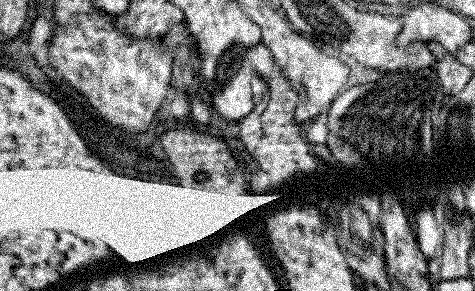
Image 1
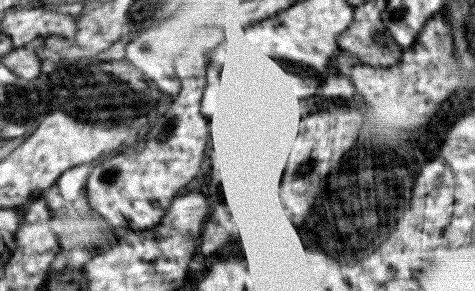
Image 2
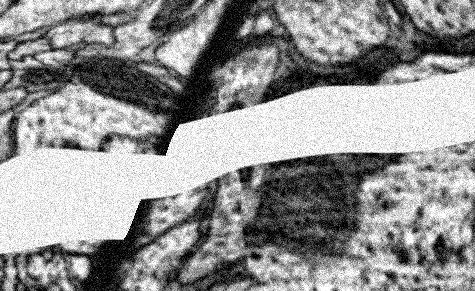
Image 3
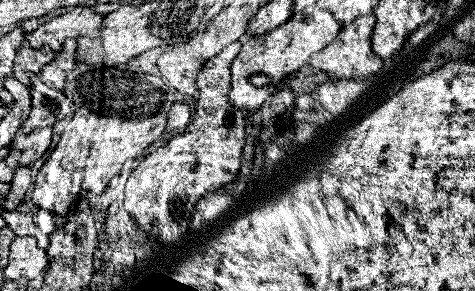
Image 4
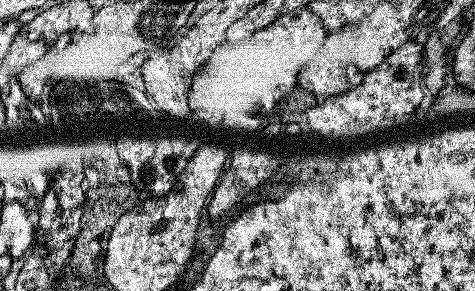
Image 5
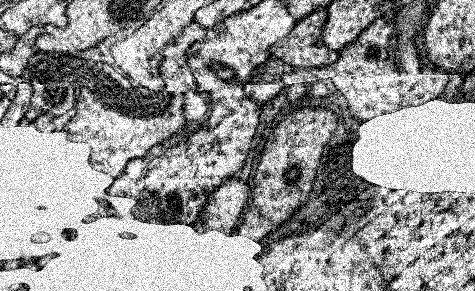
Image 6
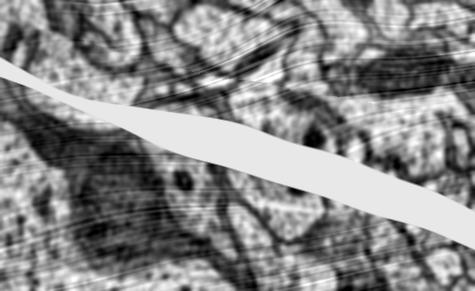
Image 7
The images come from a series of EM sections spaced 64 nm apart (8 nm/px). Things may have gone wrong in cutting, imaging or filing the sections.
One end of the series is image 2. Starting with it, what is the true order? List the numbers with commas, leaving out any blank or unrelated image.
2, 3, 7, 1, 6, 5, 4

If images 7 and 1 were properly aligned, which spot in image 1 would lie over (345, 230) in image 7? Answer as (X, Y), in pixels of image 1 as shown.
(361, 205)

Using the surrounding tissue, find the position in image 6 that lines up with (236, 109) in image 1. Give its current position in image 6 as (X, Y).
(261, 95)

